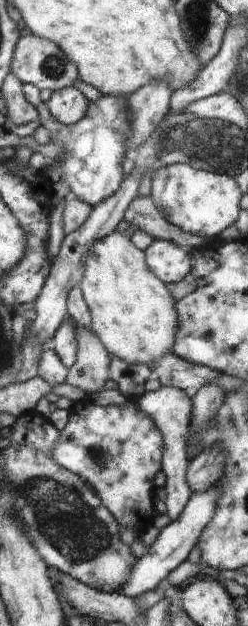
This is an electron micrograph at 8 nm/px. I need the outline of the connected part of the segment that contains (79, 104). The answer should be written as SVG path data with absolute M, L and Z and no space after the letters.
M65 87L52 92L46 106L53 118L69 126L78 123L86 115L88 102L77 88Z

